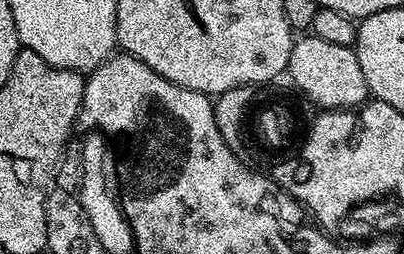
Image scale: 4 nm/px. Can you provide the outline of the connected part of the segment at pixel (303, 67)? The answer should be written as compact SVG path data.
M315 36L309 37L309 39L308 46L300 40L293 41L286 71L287 77L292 77L293 84L300 90L305 89L305 96L310 101L317 102L324 110L347 110L359 107L369 97L369 93L366 76L362 76L362 64L358 64L355 49L342 44L330 44L327 40Z

